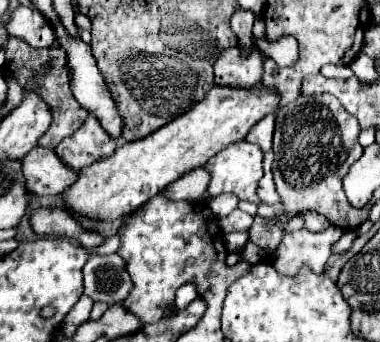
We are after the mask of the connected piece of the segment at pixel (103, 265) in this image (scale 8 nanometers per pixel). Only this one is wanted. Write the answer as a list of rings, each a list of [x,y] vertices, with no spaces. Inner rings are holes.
[[[90,253],[90,259],[84,265],[84,295],[92,301],[114,305],[122,303],[132,287],[134,283],[126,271],[126,261],[118,253]]]

